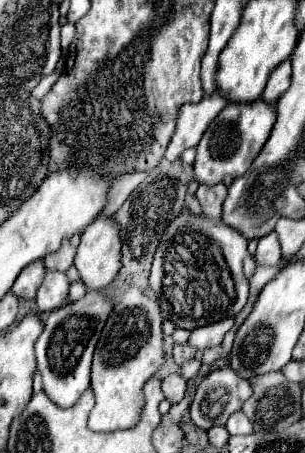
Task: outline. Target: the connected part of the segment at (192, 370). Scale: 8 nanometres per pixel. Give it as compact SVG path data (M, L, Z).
M193 359L193 361L185 361L183 365L181 365L181 377L183 379L191 379L191 377L195 377L197 373L199 373L199 359Z

